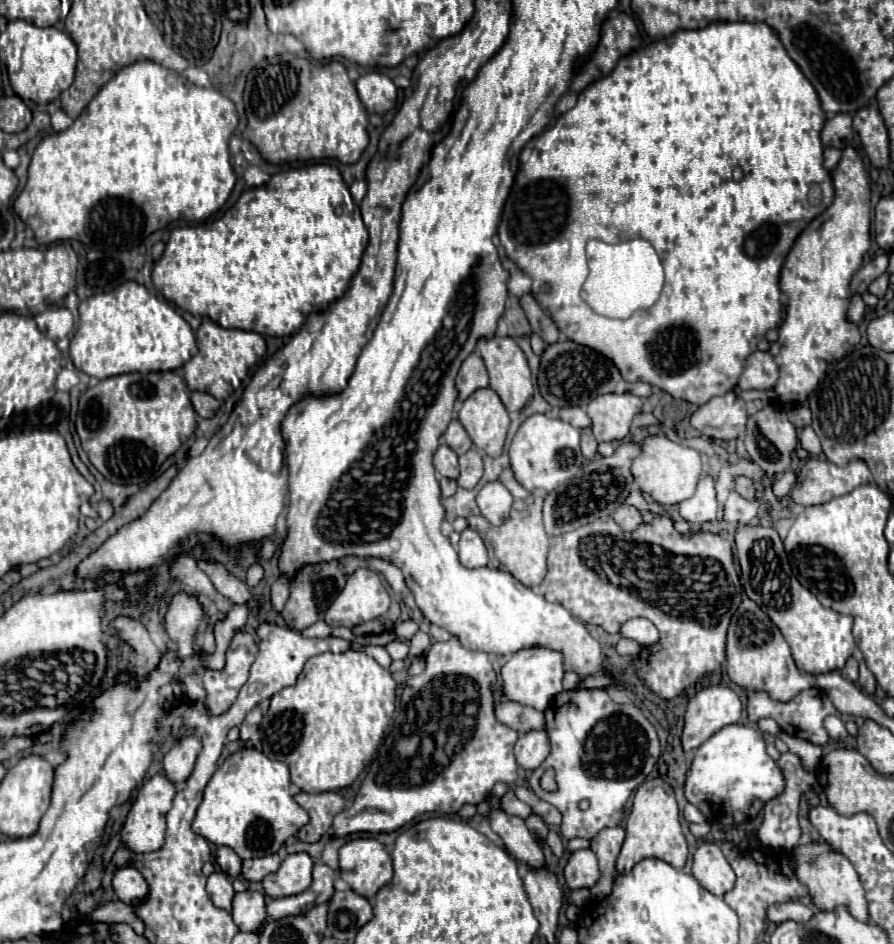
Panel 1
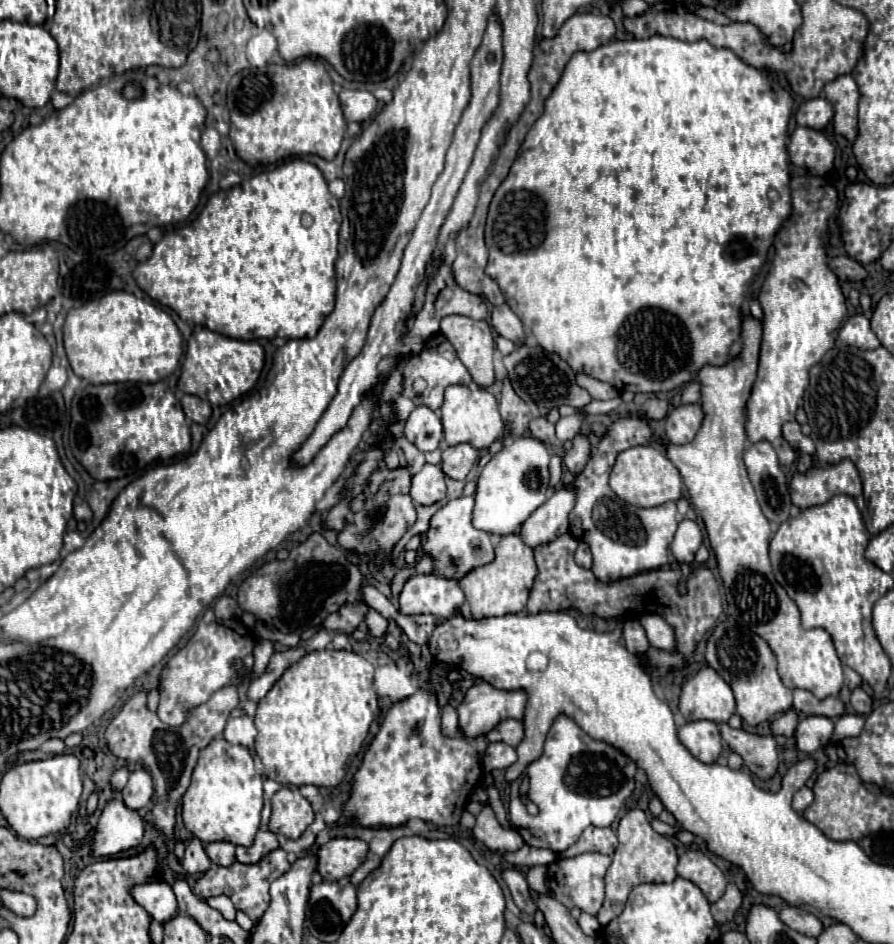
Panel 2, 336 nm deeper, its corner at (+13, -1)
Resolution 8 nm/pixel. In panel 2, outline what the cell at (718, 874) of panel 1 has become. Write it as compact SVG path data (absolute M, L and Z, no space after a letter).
M688 850L680 856L676 872L678 876L694 882L706 894L708 902L716 902L728 884L722 870L700 850Z

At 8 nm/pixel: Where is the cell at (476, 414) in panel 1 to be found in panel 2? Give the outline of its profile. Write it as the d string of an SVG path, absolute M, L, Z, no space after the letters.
M448 386L440 412L442 412L444 438L452 446L466 442L466 444L474 446L476 450L482 450L482 448L490 448L490 444L502 436L504 422L498 412L498 402L484 388L472 390L468 386Z

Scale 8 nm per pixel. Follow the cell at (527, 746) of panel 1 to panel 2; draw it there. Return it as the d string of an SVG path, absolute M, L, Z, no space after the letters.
M494 742L488 744L486 752L480 754L480 762L486 770L506 770L518 760L516 750L504 742Z

